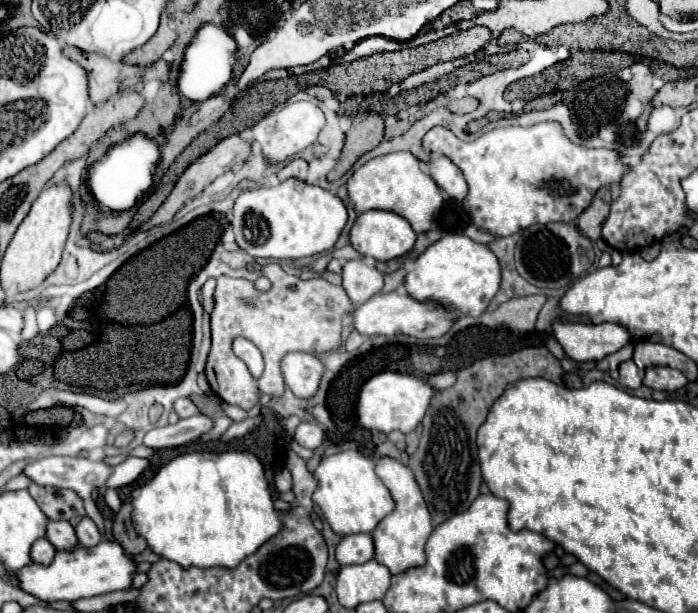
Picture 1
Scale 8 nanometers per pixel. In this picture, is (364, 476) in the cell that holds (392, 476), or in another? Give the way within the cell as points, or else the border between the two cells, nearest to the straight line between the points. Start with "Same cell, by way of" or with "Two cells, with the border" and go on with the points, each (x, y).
Two cells, with the border (372, 531), (395, 507), (392, 494), (384, 485), (384, 482), (376, 475), (373, 459)

